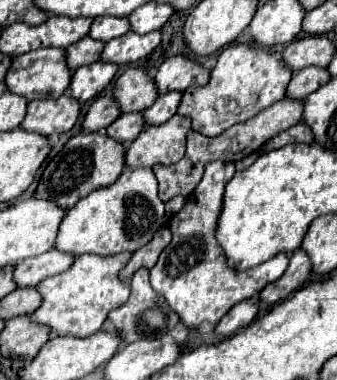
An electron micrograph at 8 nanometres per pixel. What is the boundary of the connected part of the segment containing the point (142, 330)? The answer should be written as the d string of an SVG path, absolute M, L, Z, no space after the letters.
M141 268L141 270L137 270L133 274L129 300L121 308L113 310L109 314L109 320L121 332L121 336L123 336L125 342L133 342L133 340L139 340L139 338L159 338L159 336L167 334L179 322L179 318L173 314L173 310L169 310L165 298L161 298L161 294L157 294L151 288L149 270L147 268Z

